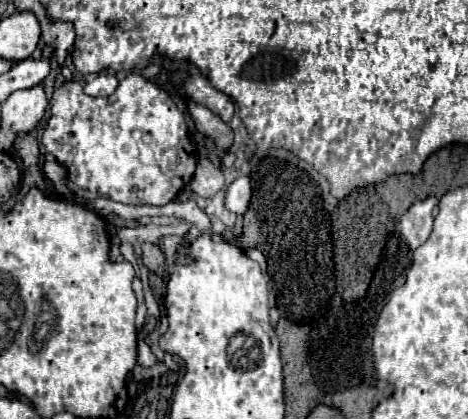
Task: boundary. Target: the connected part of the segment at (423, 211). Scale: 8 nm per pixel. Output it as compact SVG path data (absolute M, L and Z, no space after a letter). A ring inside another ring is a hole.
M429 197L425 201L417 201L401 217L401 221L399 221L401 235L405 237L405 241L411 249L417 249L419 245L423 245L427 241L427 237L431 235L431 227L433 227L431 209L437 203L439 203L439 199L435 199L435 197Z

